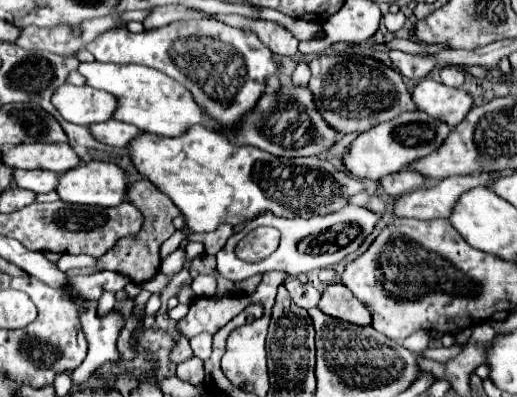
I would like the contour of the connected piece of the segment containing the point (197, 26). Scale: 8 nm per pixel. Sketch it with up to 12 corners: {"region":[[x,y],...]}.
{"region":[[212,19],[90,43],[100,63],[180,81],[234,127],[278,71],[256,33]]}

